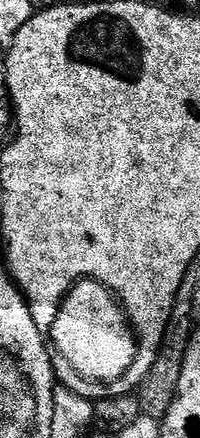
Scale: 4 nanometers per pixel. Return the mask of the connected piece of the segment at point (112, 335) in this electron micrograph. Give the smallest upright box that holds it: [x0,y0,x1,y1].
[49,281,137,381]

